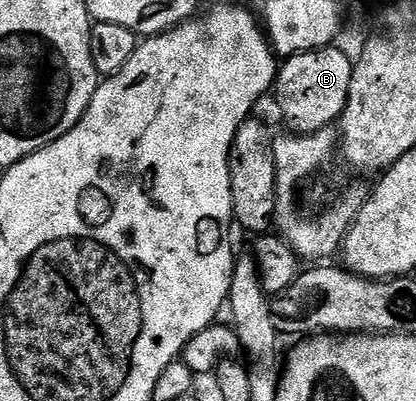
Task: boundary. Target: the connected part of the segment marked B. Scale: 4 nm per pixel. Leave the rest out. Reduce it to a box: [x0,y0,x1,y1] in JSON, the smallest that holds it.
[273,45,353,135]

